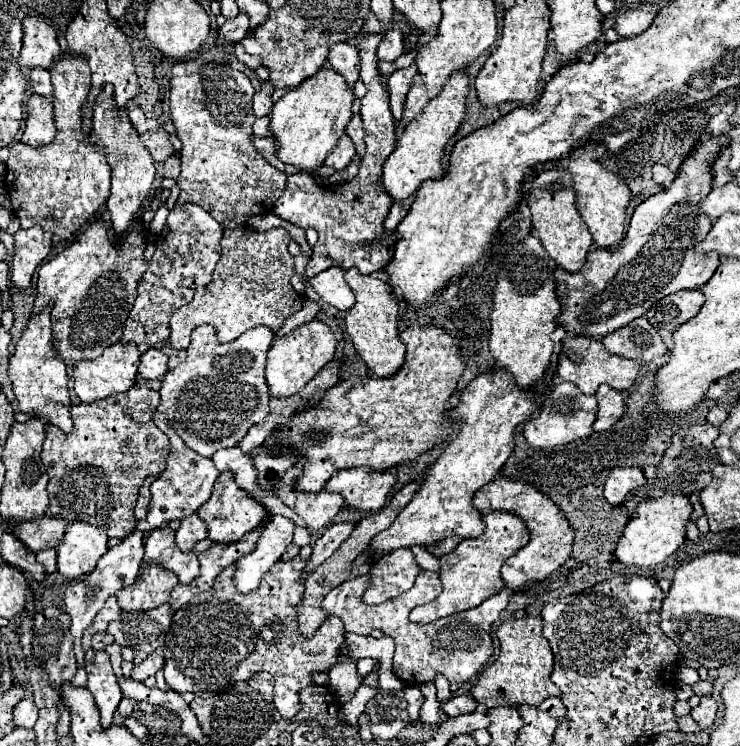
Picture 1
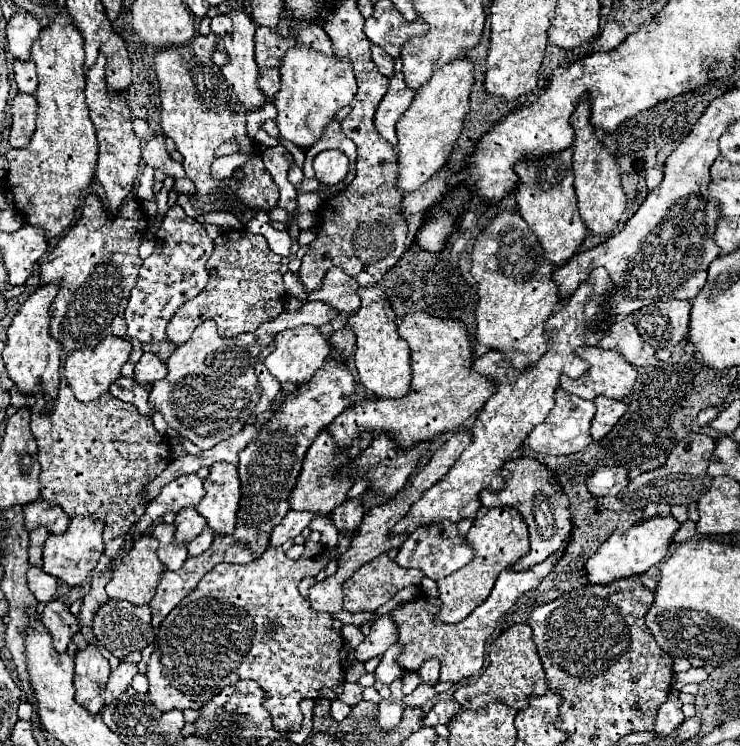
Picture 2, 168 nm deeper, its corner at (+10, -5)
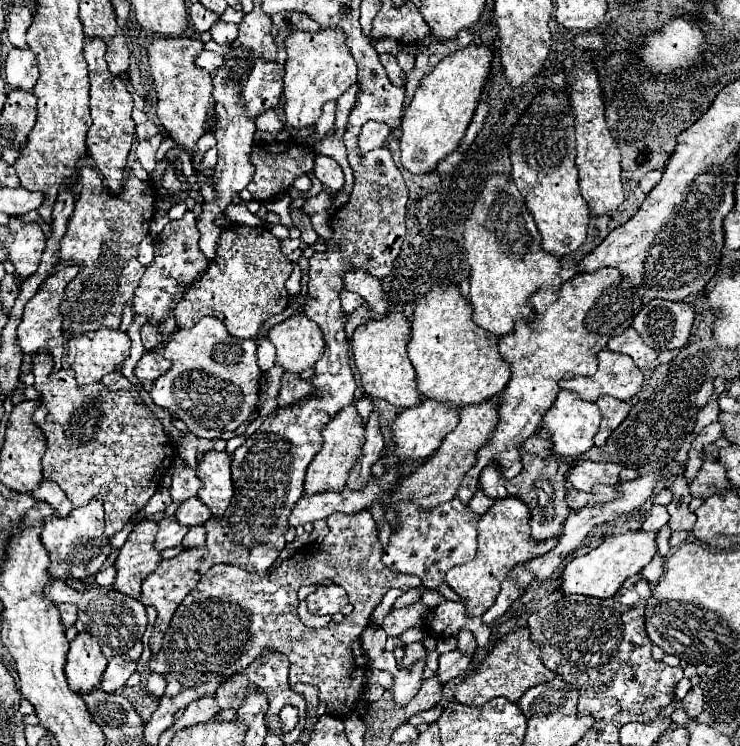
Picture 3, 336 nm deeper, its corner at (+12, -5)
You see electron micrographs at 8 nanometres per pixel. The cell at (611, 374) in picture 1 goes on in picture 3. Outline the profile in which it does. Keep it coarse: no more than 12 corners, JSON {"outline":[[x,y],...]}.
{"outline":[[598,353],[598,371],[560,387],[584,401],[630,401],[642,373],[628,355]]}

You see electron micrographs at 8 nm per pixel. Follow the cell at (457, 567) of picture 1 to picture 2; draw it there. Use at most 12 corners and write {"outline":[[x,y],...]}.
{"outline":[[512,507],[474,519],[474,559],[438,581],[436,619],[458,623],[486,601],[500,571],[528,553]]}

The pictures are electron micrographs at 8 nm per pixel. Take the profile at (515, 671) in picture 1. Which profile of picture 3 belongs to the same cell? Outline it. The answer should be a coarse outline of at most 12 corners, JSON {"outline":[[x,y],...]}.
{"outline":[[526,627],[504,635],[454,687],[458,703],[516,703],[556,673]]}

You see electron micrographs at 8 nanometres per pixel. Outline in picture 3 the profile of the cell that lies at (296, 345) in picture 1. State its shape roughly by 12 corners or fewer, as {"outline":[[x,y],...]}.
{"outline":[[306,315],[276,323],[268,339],[276,363],[302,373],[324,353],[320,327]]}

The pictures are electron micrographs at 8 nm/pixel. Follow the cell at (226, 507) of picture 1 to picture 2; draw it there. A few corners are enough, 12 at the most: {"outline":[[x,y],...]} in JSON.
{"outline":[[214,463],[196,511],[232,535],[242,497],[236,467]]}

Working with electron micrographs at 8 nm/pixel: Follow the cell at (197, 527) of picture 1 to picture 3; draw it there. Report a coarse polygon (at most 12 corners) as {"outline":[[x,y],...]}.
{"outline":[[198,497],[184,501],[176,517],[182,525],[202,525],[212,517]]}

